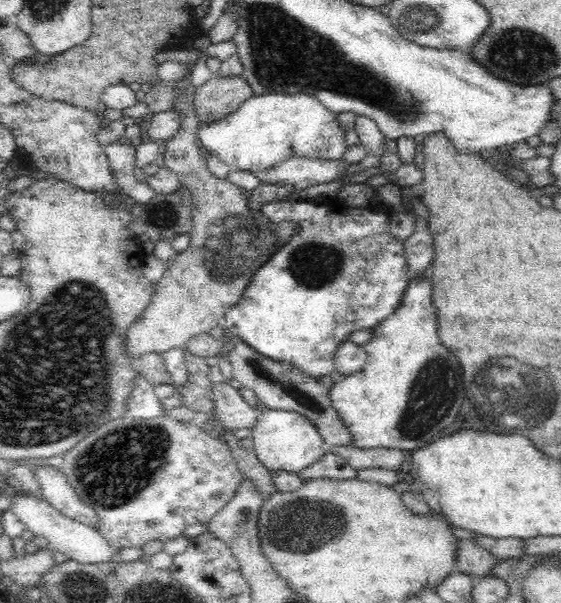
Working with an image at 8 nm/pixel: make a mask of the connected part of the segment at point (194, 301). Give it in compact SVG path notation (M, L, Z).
M192 88L178 90L172 109L180 111L183 116L181 128L170 141L163 143L163 165L172 170L192 194L190 242L157 282L150 306L128 326L126 351L136 361L146 353L162 354L185 348L193 336L209 333L214 326L223 324L225 312L238 304L254 274L278 248L300 232L298 224L292 221L274 223L263 218L258 210L249 208L250 199L246 198L242 188L226 178L215 178L208 171L205 152L197 138L201 124L196 116L193 98Z

